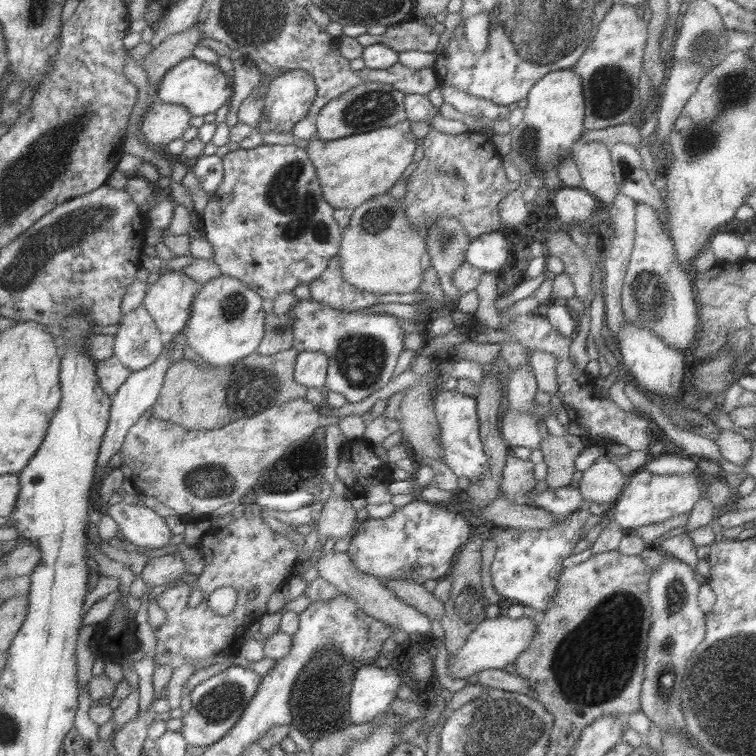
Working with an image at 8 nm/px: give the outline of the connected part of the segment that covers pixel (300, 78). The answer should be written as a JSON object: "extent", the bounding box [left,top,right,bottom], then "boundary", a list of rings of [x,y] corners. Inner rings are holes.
{"extent":[265,69,319,133],"boundary":[[[292,69],[273,78],[265,97],[265,108],[270,112],[270,120],[282,128],[282,133],[294,132],[296,124],[308,118],[319,95],[317,77],[304,69]]]}

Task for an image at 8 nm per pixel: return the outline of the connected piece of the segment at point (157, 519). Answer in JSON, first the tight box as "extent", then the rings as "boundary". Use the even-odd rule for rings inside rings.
{"extent":[109,499,174,548],"boundary":[[[130,499],[119,502],[110,506],[109,514],[121,525],[123,540],[134,546],[166,548],[174,540],[174,532],[165,516],[140,502]]]}

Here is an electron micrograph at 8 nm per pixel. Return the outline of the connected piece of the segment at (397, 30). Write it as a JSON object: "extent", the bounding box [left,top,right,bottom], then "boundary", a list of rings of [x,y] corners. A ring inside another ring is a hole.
{"extent":[358,20,446,52],"boundary":[[[424,20],[404,21],[399,24],[390,24],[389,29],[382,36],[364,34],[358,40],[366,47],[376,44],[390,46],[398,52],[422,50],[422,52],[435,52],[440,46],[442,33],[446,32],[446,24],[440,22],[429,26]]]}

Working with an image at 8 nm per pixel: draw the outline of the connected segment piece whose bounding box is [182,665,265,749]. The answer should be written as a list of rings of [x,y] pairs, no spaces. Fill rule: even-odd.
[[[231,665],[221,673],[200,683],[191,692],[193,708],[184,714],[184,730],[188,742],[192,746],[201,746],[205,749],[224,739],[238,722],[242,720],[252,700],[261,690],[265,676],[260,676],[252,668]]]

